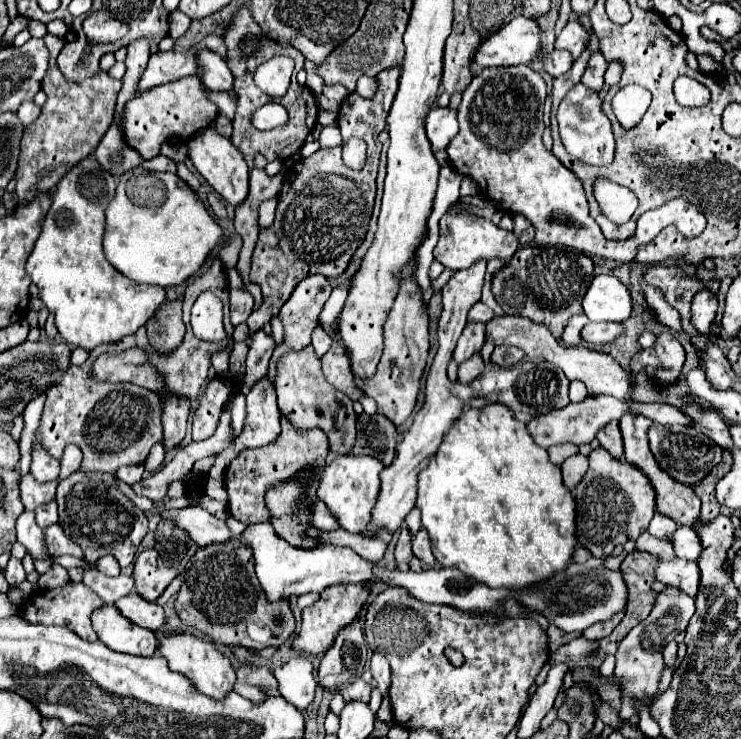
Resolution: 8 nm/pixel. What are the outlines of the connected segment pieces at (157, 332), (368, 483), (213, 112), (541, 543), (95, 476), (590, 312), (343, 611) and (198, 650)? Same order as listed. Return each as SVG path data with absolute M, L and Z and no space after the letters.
M164 302L146 324L150 344L158 352L172 352L184 338L182 302Z
M336 456L320 474L316 496L326 504L330 514L338 520L340 528L360 534L370 520L370 508L374 508L374 500L378 498L380 472L384 464L378 464L372 456Z
M188 76L176 82L154 86L146 92L136 94L124 106L124 116L120 120L122 136L130 148L134 148L144 160L152 160L160 154L160 146L176 138L178 142L190 140L200 130L208 128L218 115L218 110L204 92L200 78Z
M488 404L486 408L472 408L472 406L464 406L462 414L456 418L456 422L452 424L452 428L446 432L446 436L442 438L442 444L438 446L438 450L434 452L434 456L430 458L428 466L420 470L418 474L418 498L416 498L416 508L420 510L420 518L422 518L422 528L428 530L430 534L430 542L432 542L432 554L436 556L438 564L444 568L458 568L460 572L464 572L466 576L484 582L490 588L512 588L512 590L522 590L528 588L536 582L548 580L554 572L566 568L572 560L572 552L578 546L578 540L574 536L574 518L576 518L576 508L574 508L574 498L570 494L570 490L562 484L562 472L558 466L554 466L548 460L548 452L544 448L540 448L528 434L528 428L524 422L514 420L514 414L510 408L506 408L504 404Z
M74 472L72 476L60 480L58 484L58 524L64 534L76 542L86 562L96 562L102 556L114 556L120 568L134 562L138 546L148 530L148 520L144 512L128 500L116 486L116 478L104 472Z
M594 274L582 298L582 310L592 322L624 322L632 312L632 298L616 276Z
M354 584L350 586L330 586L322 592L320 600L308 608L302 610L302 628L298 638L294 640L294 648L302 654L310 654L316 656L318 652L326 652L330 648L330 644L334 642L334 636L352 620L356 620L356 616L360 614L362 606L366 604L366 598L370 594L370 588L358 588Z
M170 632L170 634L164 634L158 638L158 650L160 654L168 660L168 668L172 672L180 672L184 674L196 688L198 692L210 696L210 698L216 698L220 700L222 696L226 696L226 692L232 690L234 682L236 682L236 672L230 664L230 658L224 656L220 652L218 656L218 650L212 642L208 640L202 640L194 634L188 634L188 632Z

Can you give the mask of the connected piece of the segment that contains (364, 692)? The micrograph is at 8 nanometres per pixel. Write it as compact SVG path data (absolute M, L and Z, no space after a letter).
M362 678L354 680L352 684L344 686L340 690L340 694L344 696L346 702L352 702L352 700L362 700L362 702L368 702L370 700L370 684L366 684Z

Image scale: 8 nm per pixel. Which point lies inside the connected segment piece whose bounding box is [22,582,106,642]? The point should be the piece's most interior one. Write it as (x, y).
(72, 605)

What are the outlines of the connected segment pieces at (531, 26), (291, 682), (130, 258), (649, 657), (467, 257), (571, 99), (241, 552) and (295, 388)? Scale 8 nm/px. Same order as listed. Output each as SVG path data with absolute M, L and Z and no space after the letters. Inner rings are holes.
M518 16L500 30L486 36L474 52L472 62L480 68L530 64L540 56L542 38L536 20Z
M290 658L274 670L280 696L294 704L298 710L308 708L308 704L314 700L316 680L312 670L314 666L308 658Z
M136 166L124 172L116 184L116 194L106 208L106 230L104 230L104 256L106 260L122 272L126 278L142 284L156 286L174 286L188 280L196 274L212 248L220 244L222 230L216 224L214 216L208 212L204 202L188 188L188 184L170 172L148 172L142 166Z
M666 586L658 596L656 604L646 620L642 620L638 626L630 630L630 634L622 640L618 652L616 652L616 670L614 676L622 682L622 720L628 720L634 716L634 700L640 700L644 704L650 704L658 692L658 680L660 672L664 668L662 650L668 642L676 638L676 634L684 632L690 618L694 614L694 598L690 598L686 592L682 592L676 586Z
M460 210L456 214L446 212L438 224L440 224L440 238L434 248L434 260L438 260L442 266L452 268L452 270L470 268L470 264L474 264L474 260L478 258L510 260L510 256L514 256L518 248L518 238L512 232L506 232L494 226L490 220L480 218L466 210Z
M576 84L560 102L558 112L558 126L560 126L560 138L566 146L566 150L576 156L582 162L596 164L596 166L606 166L614 158L614 136L612 136L612 126L606 114L602 112L602 100L600 96L586 88L584 84Z
M238 538L230 540L230 544L214 544L214 548L198 550L194 556L194 566L178 592L176 612L186 626L200 630L214 642L224 646L242 646L248 650L280 646L294 634L296 628L296 620L286 598L268 602L264 590L260 594L252 550ZM276 614L284 618L282 624L274 622Z
M306 348L302 352L290 352L290 356L284 356L280 360L276 376L276 394L284 418L294 428L298 430L320 428L328 436L328 444L334 454L352 452L356 440L356 414L352 410L352 400L326 382L320 368L320 358L316 358L312 348Z

